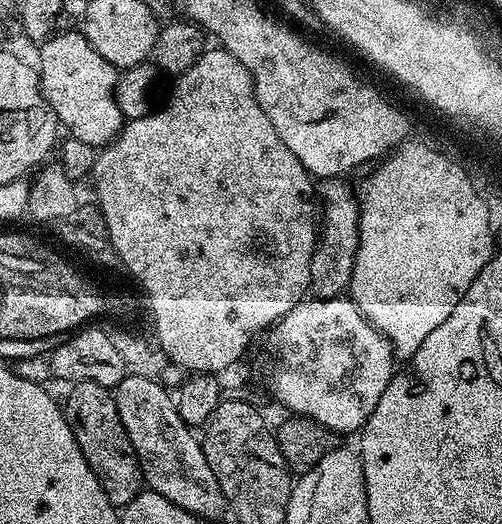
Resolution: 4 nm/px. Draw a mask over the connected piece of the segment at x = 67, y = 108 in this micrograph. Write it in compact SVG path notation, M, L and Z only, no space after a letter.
M81 31L59 32L51 35L50 39L41 45L42 53L36 59L38 69L38 79L42 82L42 93L52 106L56 114L59 125L69 135L80 138L80 142L88 142L93 148L101 149L110 143L122 130L124 117L118 108L118 103L114 97L114 87L118 85L120 75L119 69L112 67L88 42L88 38L83 36Z

